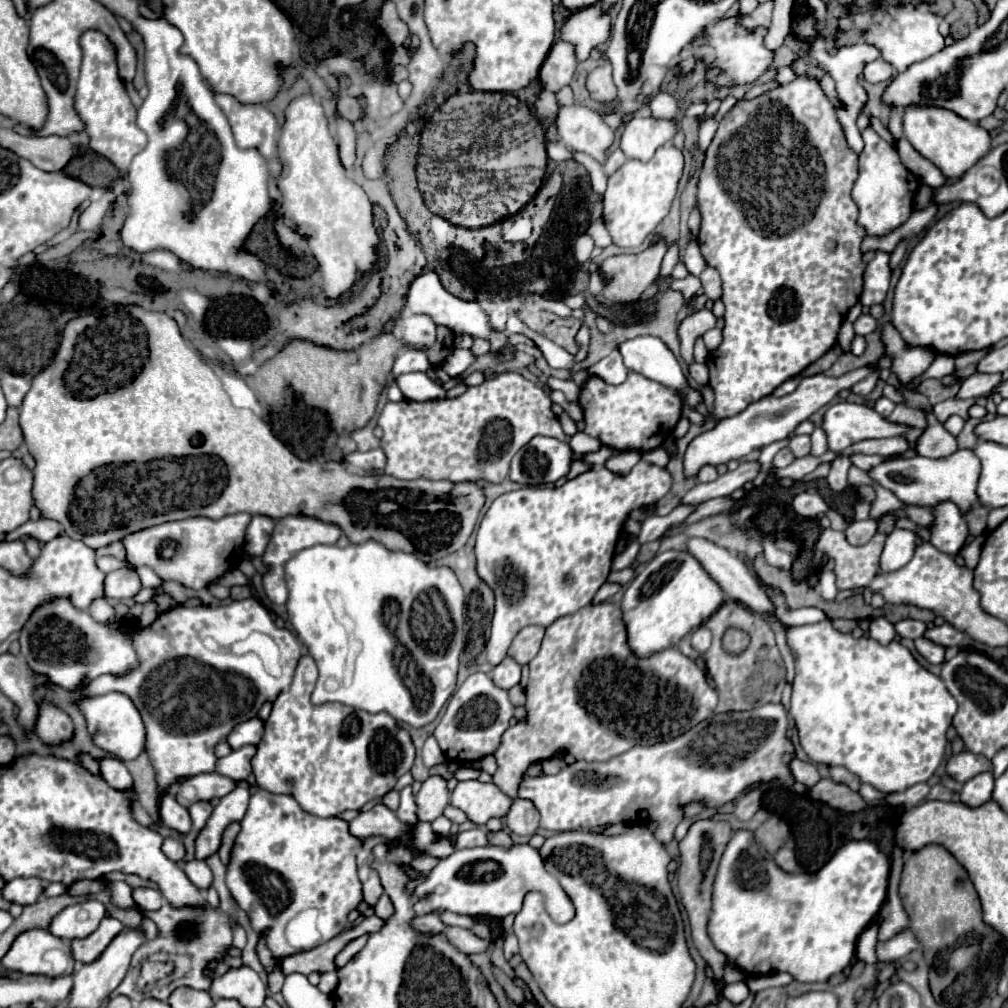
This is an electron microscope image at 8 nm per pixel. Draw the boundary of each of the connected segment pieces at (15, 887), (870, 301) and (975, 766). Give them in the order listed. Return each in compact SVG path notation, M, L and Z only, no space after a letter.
M17 878L5 882L5 888L1 890L1 896L7 902L17 902L21 906L37 902L37 898L43 892L43 884L39 878Z
M877 252L865 270L865 286L863 286L863 294L861 294L861 304L863 306L881 304L889 290L889 280L891 280L889 254Z
M969 750L955 754L949 762L947 762L947 774L955 780L959 780L961 784L971 780L973 776L981 774L981 772L991 772L991 762L981 756L981 754L973 754Z

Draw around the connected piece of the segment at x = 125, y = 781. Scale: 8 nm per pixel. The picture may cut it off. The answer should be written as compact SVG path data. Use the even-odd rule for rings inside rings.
M101 758L99 770L101 770L101 776L117 790L127 790L133 786L133 778L131 778L129 770L117 758Z

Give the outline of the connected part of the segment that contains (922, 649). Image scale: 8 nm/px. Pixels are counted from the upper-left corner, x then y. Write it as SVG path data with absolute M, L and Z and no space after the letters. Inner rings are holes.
M921 636L921 638L915 640L915 648L917 648L917 652L919 652L925 660L929 660L931 664L941 664L941 662L943 662L945 648L941 648L939 644L933 644L931 640L925 640L925 638Z

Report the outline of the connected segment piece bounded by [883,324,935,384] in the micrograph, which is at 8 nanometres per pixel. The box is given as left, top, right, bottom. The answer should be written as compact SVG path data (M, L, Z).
M891 324L883 328L883 338L885 338L885 354L891 356L893 360L891 372L895 372L903 384L919 376L935 360L935 354L929 348L921 346L909 348Z

